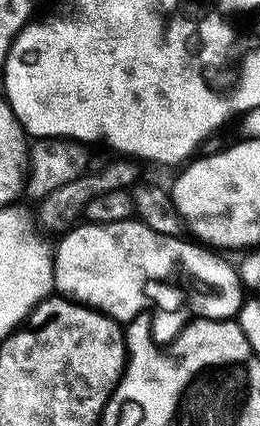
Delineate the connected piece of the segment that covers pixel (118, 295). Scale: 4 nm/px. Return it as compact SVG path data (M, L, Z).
M131 220L129 222L90 222L89 224L85 224L86 226L82 226L83 224L75 225L73 228L67 230L67 232L63 233L61 237L57 240L58 242L58 250L53 251L54 255L54 289L57 291L59 295L65 296L70 299L71 302L77 302L83 306L89 306L91 310L99 310L102 314L106 314L109 318L113 318L115 322L119 324L125 324L127 322L131 322L131 320L137 316L137 314L149 311L151 308L149 306L155 306L158 310L178 310L183 306L186 310L191 310L191 315L194 318L221 318L223 320L230 320L237 315L238 309L241 308L244 301L244 283L242 283L238 278L237 269L233 265L229 266L228 263L225 262L224 259L221 258L221 253L215 252L213 249L207 248L205 245L199 244L197 241L194 242L185 242L185 237L182 236L168 236L167 234L161 234L160 232L152 232L152 228L148 228L145 226L141 220Z

